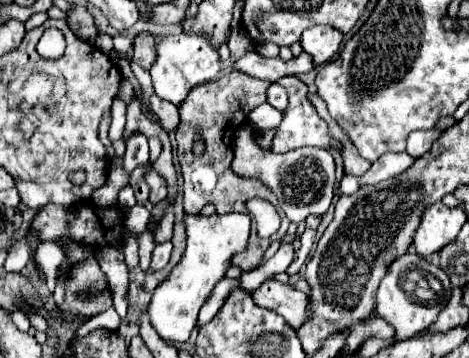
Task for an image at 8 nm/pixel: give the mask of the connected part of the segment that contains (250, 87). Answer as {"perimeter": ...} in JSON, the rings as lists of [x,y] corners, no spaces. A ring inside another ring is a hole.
{"perimeter":[[[232,71],[232,73],[228,73],[228,77],[220,77],[216,81],[194,87],[188,93],[186,101],[178,107],[180,125],[176,131],[176,141],[178,141],[180,171],[182,171],[182,179],[184,179],[182,187],[184,187],[184,211],[186,213],[196,215],[198,209],[202,209],[208,203],[212,203],[216,207],[218,215],[234,213],[234,211],[248,211],[244,207],[244,203],[250,197],[264,197],[278,209],[276,197],[264,185],[260,187],[258,181],[240,179],[230,169],[234,129],[238,129],[238,125],[242,125],[248,119],[248,113],[252,111],[252,107],[258,107],[266,101],[268,85],[270,83],[264,79],[254,79],[250,75]],[[204,89],[212,89],[212,95],[204,93],[204,97],[200,99],[200,91],[204,91]],[[196,135],[202,135],[206,141],[206,149],[200,157],[192,155],[192,143],[194,143]]]}

